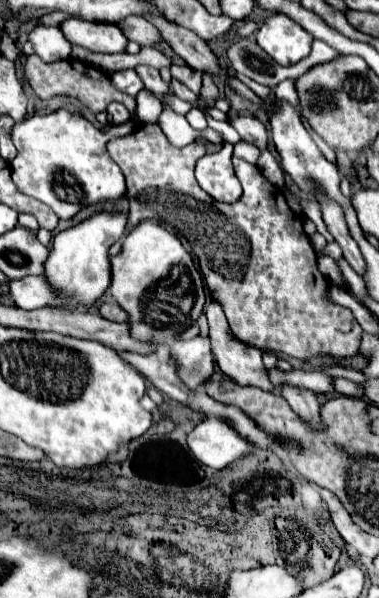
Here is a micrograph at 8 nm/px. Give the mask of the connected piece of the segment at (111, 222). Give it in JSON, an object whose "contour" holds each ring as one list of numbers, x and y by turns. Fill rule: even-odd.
{"contour":[[97,213,89,219,85,219,83,223,65,229,61,233,57,233,53,237,53,249,49,259,45,261,45,279,49,283,49,287,53,289,53,293,57,297,63,299,61,305,57,305,63,311,77,311,81,307,89,307,95,305,97,299,105,293,105,289,109,287,109,279,111,279,111,271,109,271,109,247,121,239,121,235,125,233,125,225,127,225,127,217,121,213]]}

